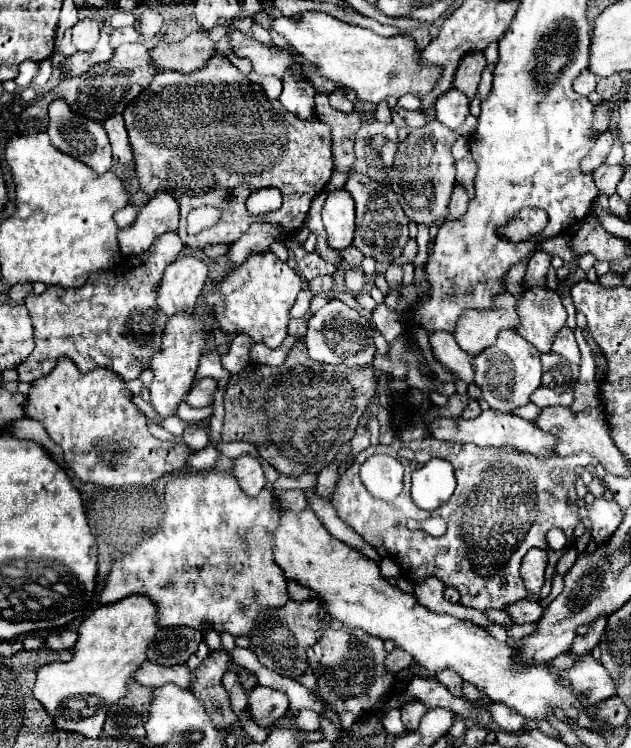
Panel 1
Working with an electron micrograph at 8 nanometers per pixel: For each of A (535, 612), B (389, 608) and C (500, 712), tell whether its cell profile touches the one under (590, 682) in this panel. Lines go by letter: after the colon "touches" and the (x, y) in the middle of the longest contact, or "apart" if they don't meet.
A: apart
B: touches (576, 691)
C: apart

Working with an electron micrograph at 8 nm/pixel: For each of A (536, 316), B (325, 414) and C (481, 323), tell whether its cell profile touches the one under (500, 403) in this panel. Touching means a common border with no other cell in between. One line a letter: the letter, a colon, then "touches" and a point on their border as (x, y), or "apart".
A: touches (528, 341)
B: apart
C: touches (495, 341)

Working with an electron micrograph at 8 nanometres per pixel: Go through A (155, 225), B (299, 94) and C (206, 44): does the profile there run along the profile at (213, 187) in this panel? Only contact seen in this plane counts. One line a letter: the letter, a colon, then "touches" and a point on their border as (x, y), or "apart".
A: touches (176, 201)
B: touches (293, 113)
C: touches (189, 73)

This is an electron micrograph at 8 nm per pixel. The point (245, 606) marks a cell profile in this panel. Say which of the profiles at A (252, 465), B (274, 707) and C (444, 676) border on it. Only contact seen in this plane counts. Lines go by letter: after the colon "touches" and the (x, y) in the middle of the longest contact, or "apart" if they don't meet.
A: touches (242, 489)
B: apart
C: apart

